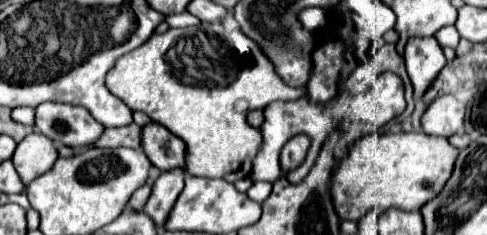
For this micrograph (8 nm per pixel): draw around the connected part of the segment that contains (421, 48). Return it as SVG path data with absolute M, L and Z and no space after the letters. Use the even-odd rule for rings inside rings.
M431 37L431 39L411 39L411 43L407 43L405 65L407 75L415 89L415 99L419 99L437 79L447 61L437 39Z

